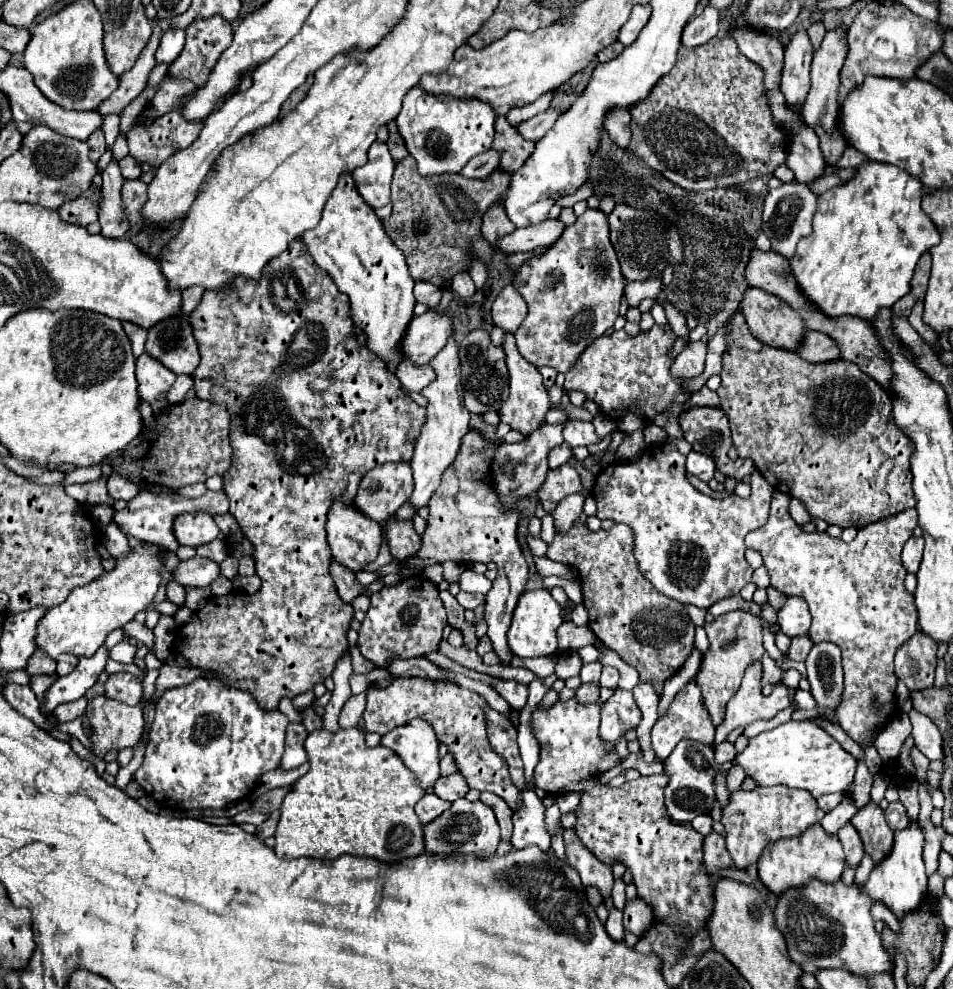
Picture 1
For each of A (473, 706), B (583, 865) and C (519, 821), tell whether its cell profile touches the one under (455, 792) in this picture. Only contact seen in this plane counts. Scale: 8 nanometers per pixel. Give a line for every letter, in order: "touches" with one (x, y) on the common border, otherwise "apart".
A: touches (465, 780)
B: apart
C: apart

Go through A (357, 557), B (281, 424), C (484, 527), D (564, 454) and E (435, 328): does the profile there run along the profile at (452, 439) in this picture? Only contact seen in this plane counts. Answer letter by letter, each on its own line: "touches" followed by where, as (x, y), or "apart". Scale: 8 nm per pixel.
A: apart
B: touches (419, 434)
C: touches (448, 467)
D: apart
E: touches (441, 349)

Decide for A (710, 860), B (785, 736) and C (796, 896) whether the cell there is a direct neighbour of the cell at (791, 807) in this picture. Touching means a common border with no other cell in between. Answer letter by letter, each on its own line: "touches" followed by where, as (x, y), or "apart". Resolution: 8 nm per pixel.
A: touches (728, 851)
B: touches (789, 787)
C: apart

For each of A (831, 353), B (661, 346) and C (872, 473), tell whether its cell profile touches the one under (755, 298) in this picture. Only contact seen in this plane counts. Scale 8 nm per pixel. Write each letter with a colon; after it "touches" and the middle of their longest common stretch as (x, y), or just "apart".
A: touches (801, 341)
B: apart
C: touches (762, 341)

